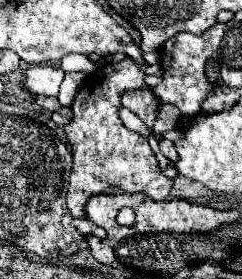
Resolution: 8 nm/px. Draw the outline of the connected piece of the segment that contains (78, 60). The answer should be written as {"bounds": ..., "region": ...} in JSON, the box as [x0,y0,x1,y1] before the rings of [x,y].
{"bounds":[61,53,95,73],"region":[[[71,53],[71,55],[65,55],[61,59],[61,67],[71,73],[71,71],[83,71],[83,73],[93,73],[95,71],[95,65],[85,57],[85,55],[77,55],[77,53]]]}

